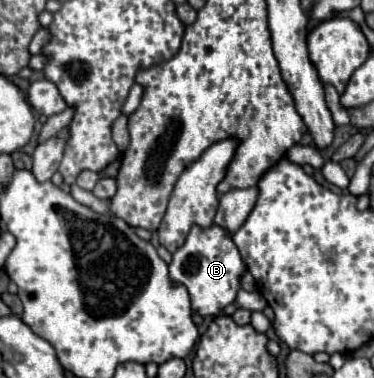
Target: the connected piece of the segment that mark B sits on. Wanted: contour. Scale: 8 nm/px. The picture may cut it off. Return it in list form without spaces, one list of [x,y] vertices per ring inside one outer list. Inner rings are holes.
[[[194,226],[184,242],[174,254],[170,262],[170,280],[172,284],[182,284],[188,288],[192,300],[192,312],[200,316],[218,316],[224,306],[232,304],[236,292],[240,288],[240,278],[246,272],[242,256],[234,246],[232,238],[218,226],[198,228]]]

